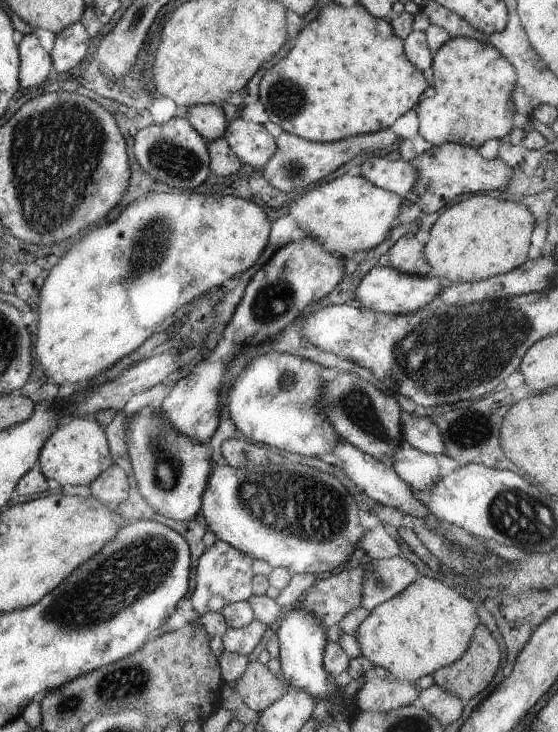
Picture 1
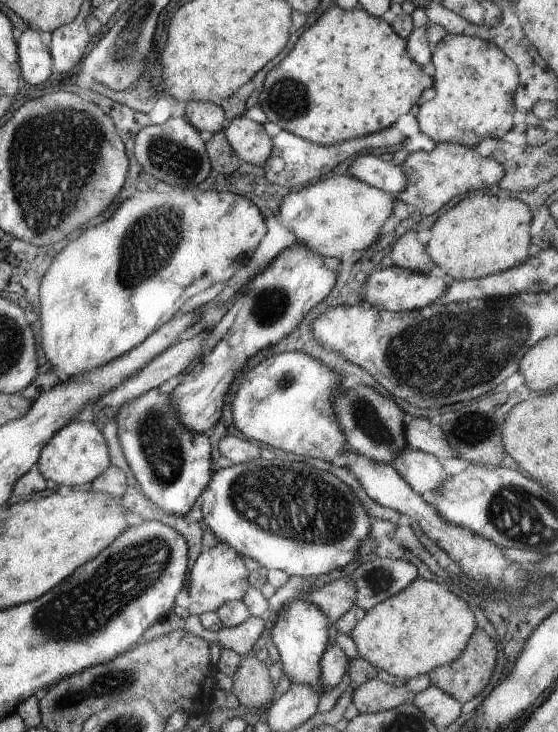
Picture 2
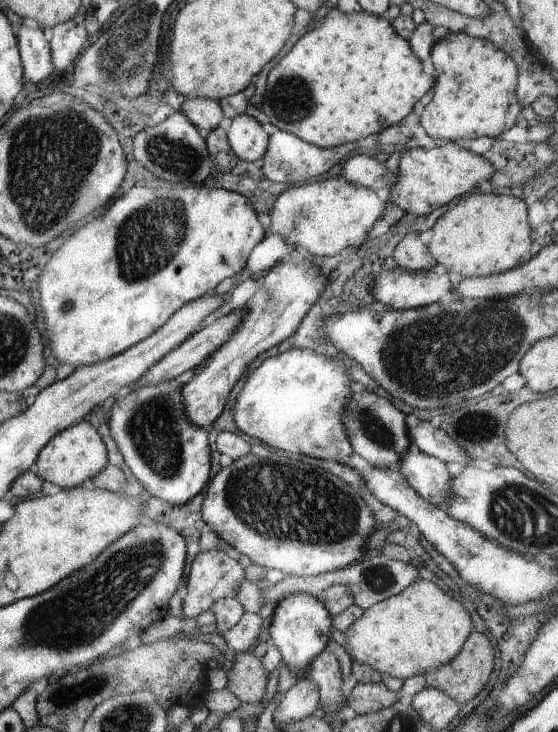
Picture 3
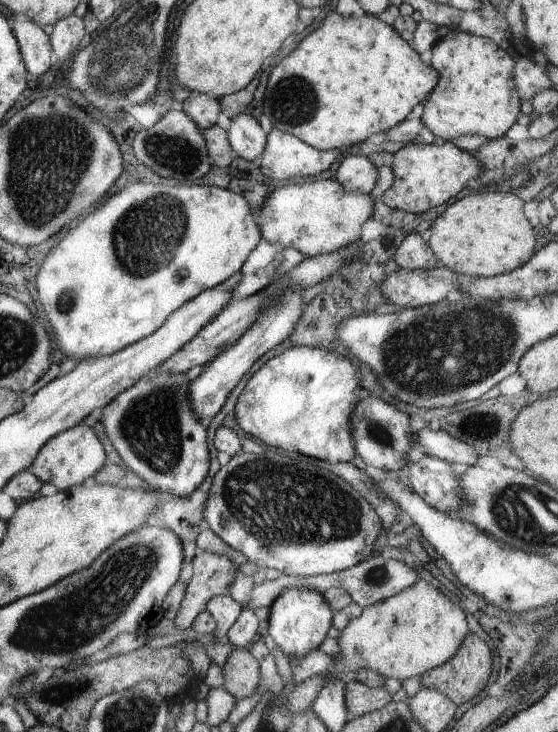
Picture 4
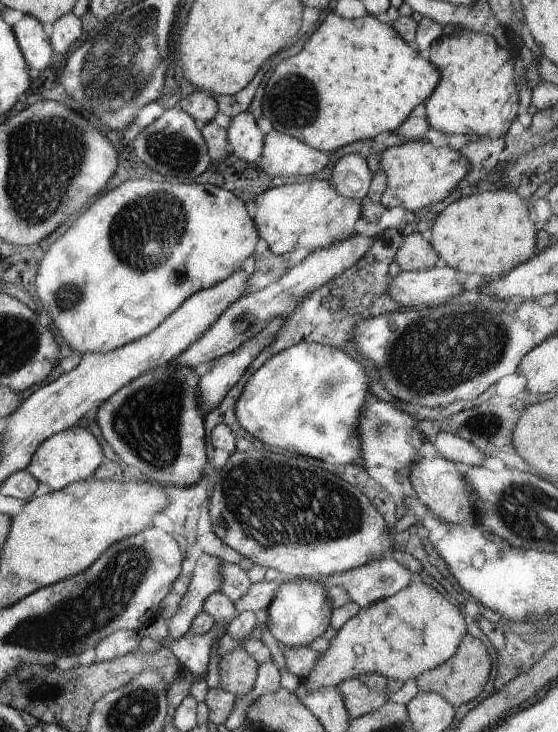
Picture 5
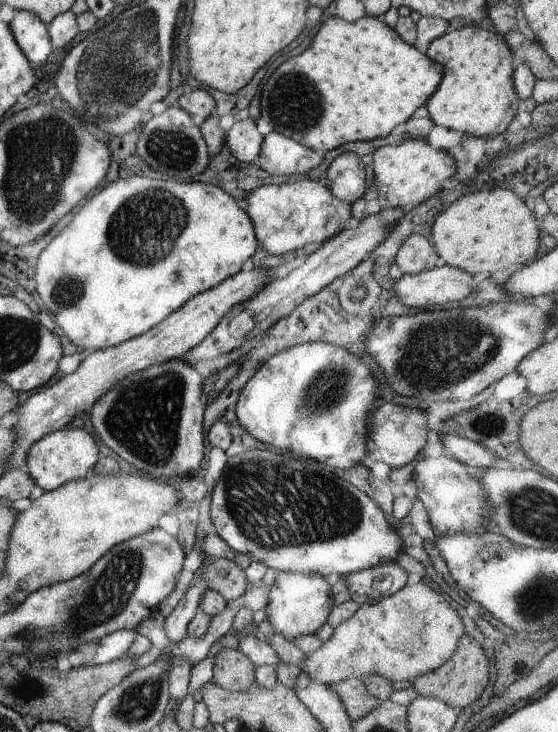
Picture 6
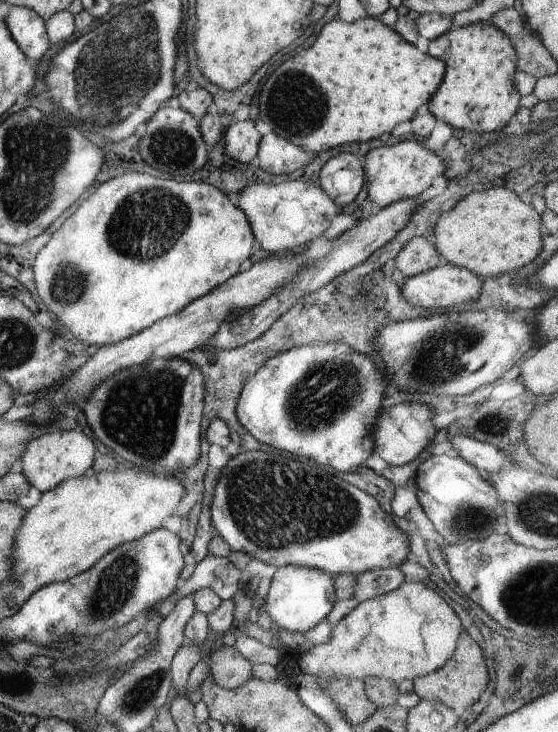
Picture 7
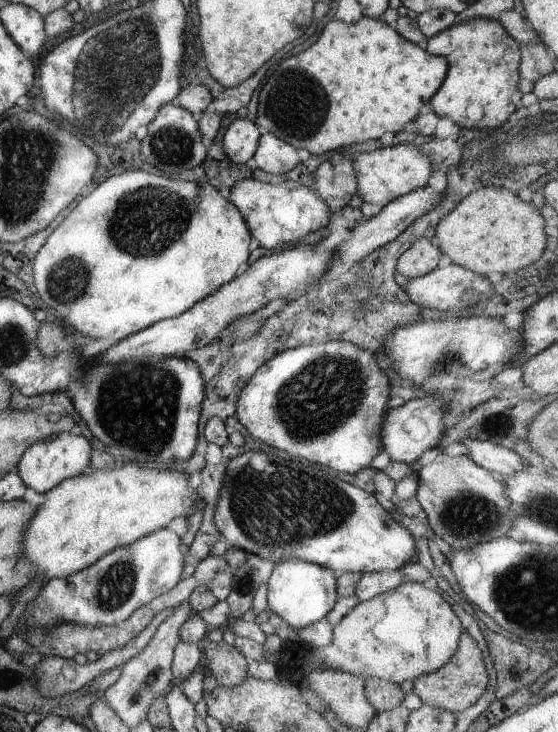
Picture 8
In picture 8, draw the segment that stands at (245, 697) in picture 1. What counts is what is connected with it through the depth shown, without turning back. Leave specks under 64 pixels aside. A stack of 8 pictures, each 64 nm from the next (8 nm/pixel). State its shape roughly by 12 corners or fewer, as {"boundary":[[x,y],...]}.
{"boundary":[[204,636],[196,642],[218,685],[248,677],[246,657],[234,645]]}

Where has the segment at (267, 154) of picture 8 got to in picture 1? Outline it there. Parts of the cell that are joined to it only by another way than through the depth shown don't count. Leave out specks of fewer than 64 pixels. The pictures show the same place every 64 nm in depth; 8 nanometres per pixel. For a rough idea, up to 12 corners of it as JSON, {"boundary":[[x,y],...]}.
{"boundary":[[391,129],[336,142],[286,131],[263,166],[278,190],[304,193],[352,158],[401,140]]}

